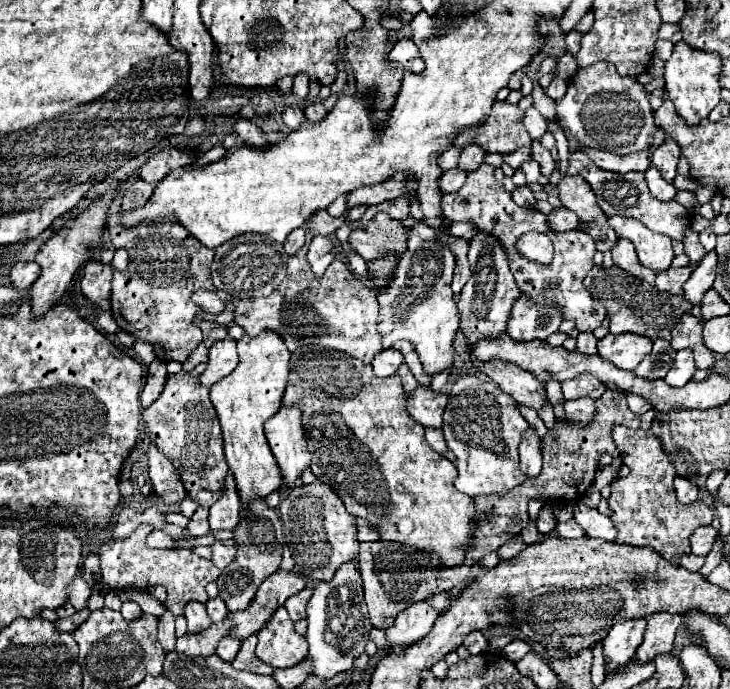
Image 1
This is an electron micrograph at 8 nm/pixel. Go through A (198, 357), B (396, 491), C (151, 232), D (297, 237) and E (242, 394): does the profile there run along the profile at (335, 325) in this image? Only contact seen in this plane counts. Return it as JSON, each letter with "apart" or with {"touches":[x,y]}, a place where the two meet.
{"A":"apart","B":{"touches":[326,347]},"C":{"touches":[233,310]},"D":{"touches":[303,245]},"E":{"touches":[276,333]}}

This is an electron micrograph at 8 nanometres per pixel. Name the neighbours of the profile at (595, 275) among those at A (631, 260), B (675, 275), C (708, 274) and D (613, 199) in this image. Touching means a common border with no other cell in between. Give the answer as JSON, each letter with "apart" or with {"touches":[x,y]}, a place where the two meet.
{"A":{"touches":[634,275]},"B":{"touches":[667,291]},"C":{"touches":[689,301]},"D":"apart"}

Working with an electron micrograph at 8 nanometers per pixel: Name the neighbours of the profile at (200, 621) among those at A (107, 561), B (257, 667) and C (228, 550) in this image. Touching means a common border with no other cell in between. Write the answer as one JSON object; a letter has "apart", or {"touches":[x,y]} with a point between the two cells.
{"A":{"touches":[192,600]},"B":"apart","C":"apart"}

